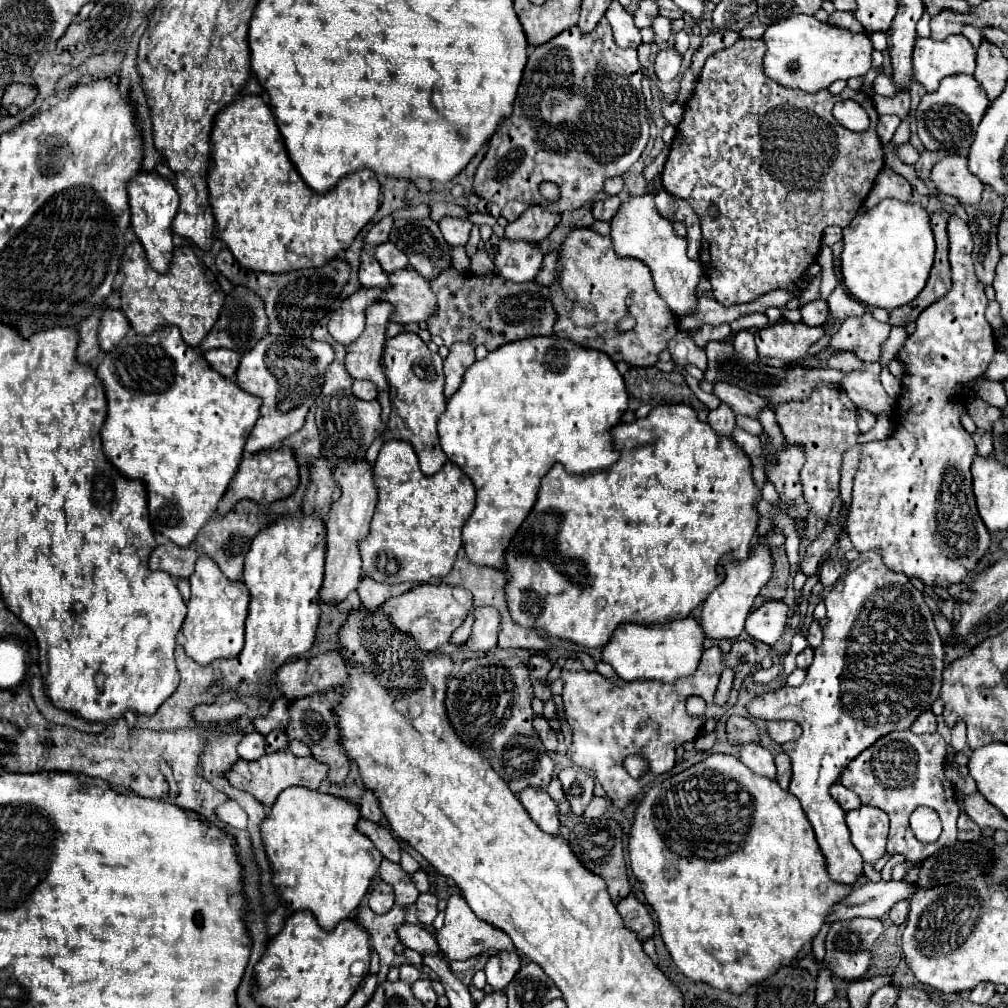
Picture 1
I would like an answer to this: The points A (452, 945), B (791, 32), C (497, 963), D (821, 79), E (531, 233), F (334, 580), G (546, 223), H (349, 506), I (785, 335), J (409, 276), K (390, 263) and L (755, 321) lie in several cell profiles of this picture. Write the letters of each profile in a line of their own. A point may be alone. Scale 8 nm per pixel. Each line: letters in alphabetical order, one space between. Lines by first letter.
A
B D
C
E G
F H
I
J
K
L

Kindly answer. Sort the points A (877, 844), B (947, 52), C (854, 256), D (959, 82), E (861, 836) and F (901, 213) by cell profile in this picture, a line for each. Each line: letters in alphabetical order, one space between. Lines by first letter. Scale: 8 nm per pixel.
A E
B
C F
D

